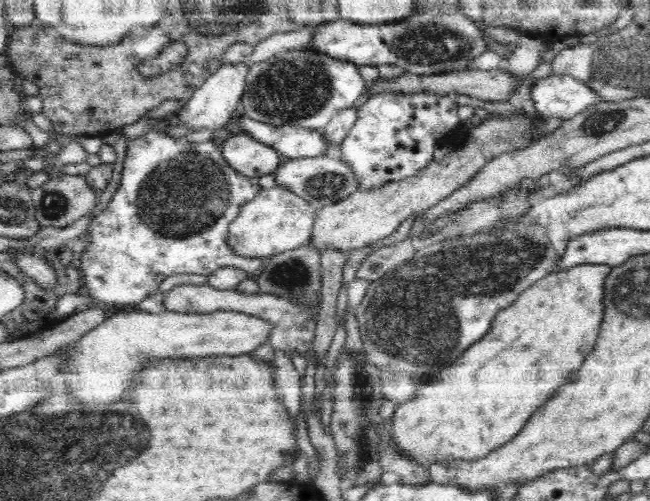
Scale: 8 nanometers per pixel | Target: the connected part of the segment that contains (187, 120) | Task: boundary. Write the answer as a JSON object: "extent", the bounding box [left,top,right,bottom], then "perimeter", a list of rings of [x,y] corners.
{"extent":[176,63,249,131],"perimeter":[[[222,63],[218,70],[192,94],[190,102],[176,113],[180,119],[180,125],[188,125],[195,131],[216,131],[228,127],[231,118],[240,110],[242,95],[244,95],[245,76],[248,74],[249,68],[247,63],[238,65]]]}

